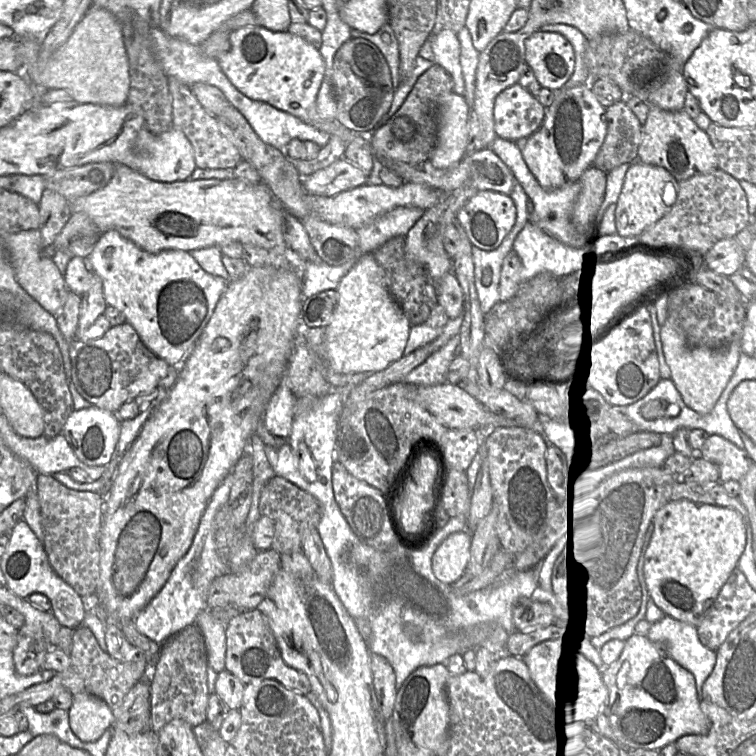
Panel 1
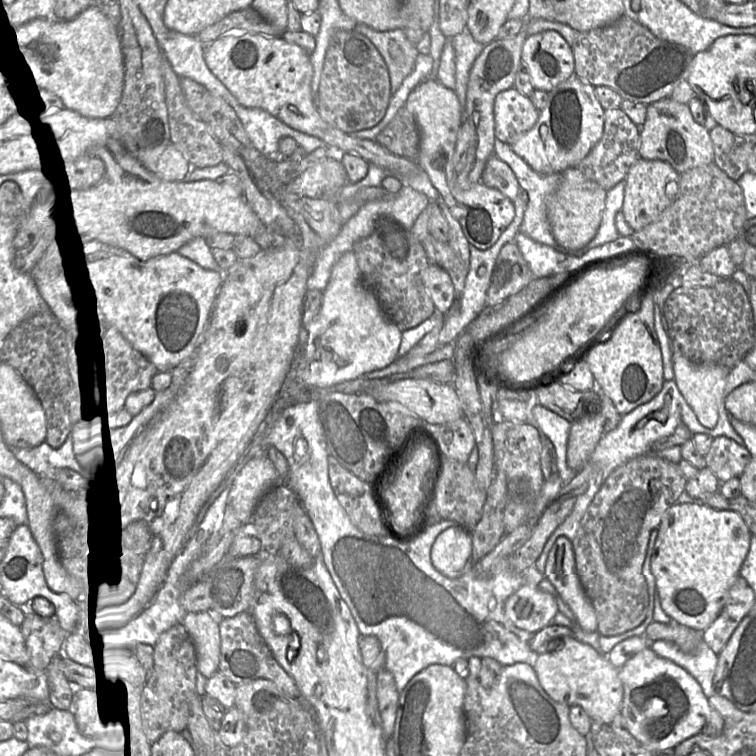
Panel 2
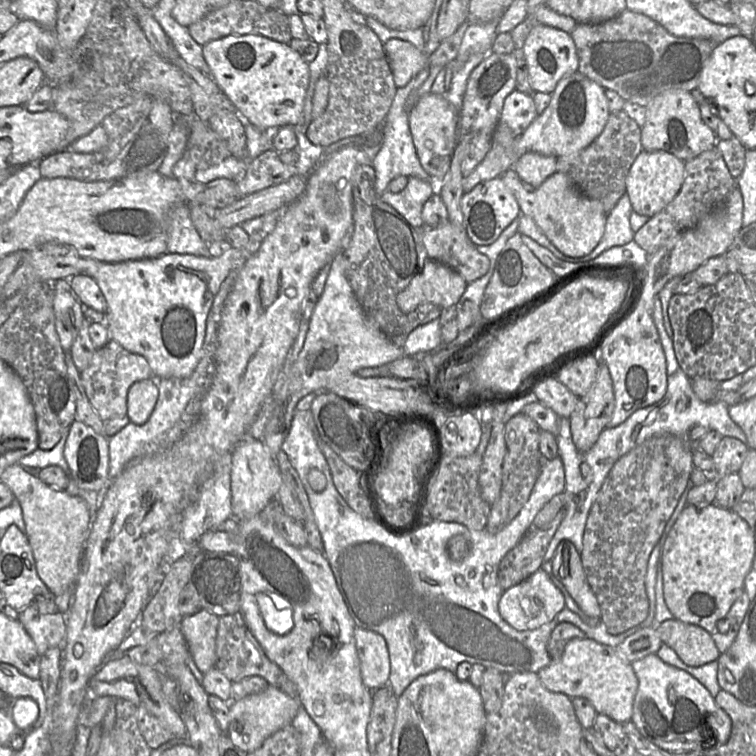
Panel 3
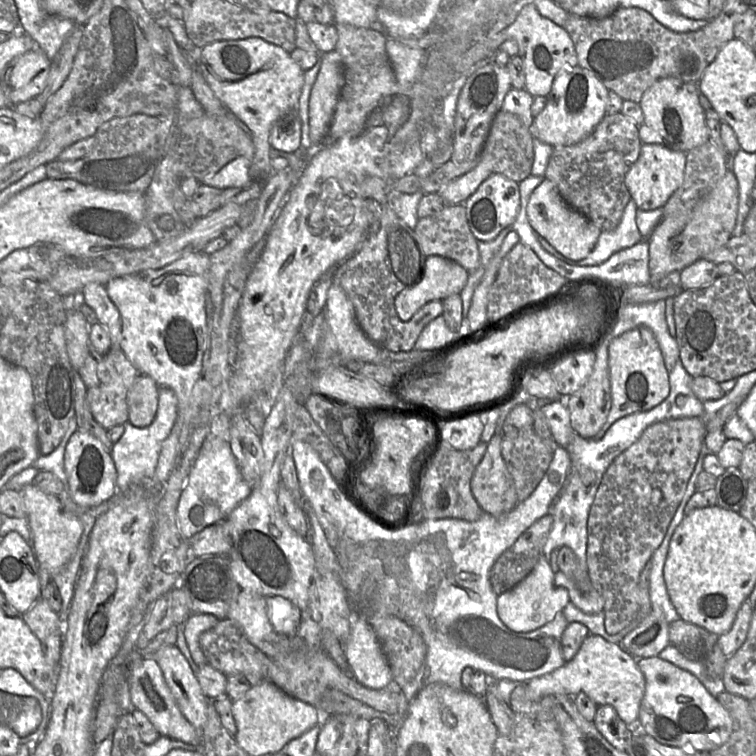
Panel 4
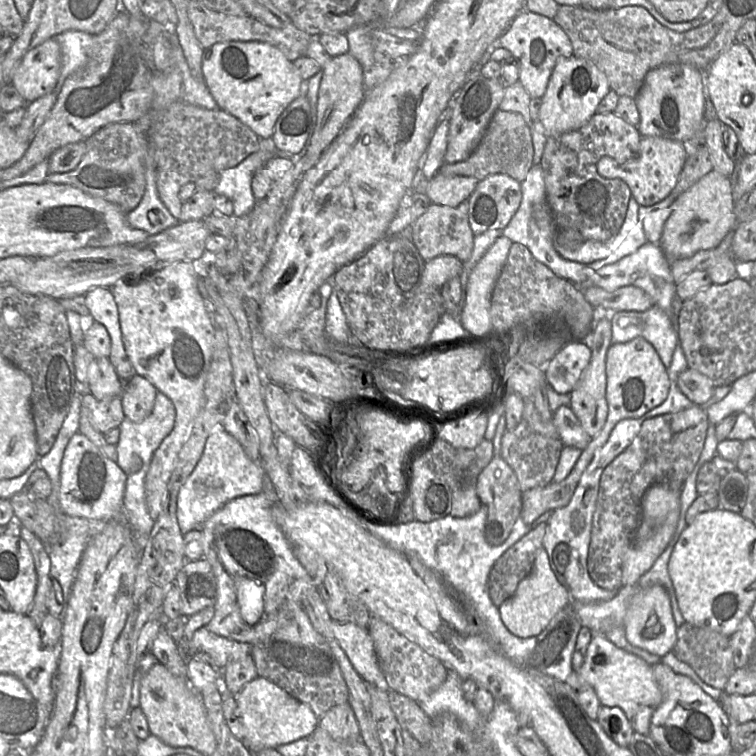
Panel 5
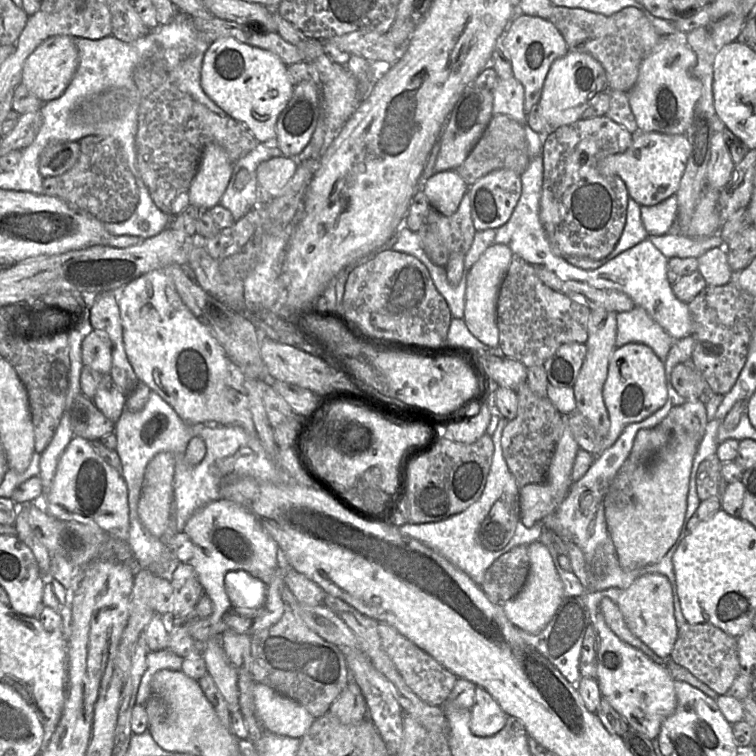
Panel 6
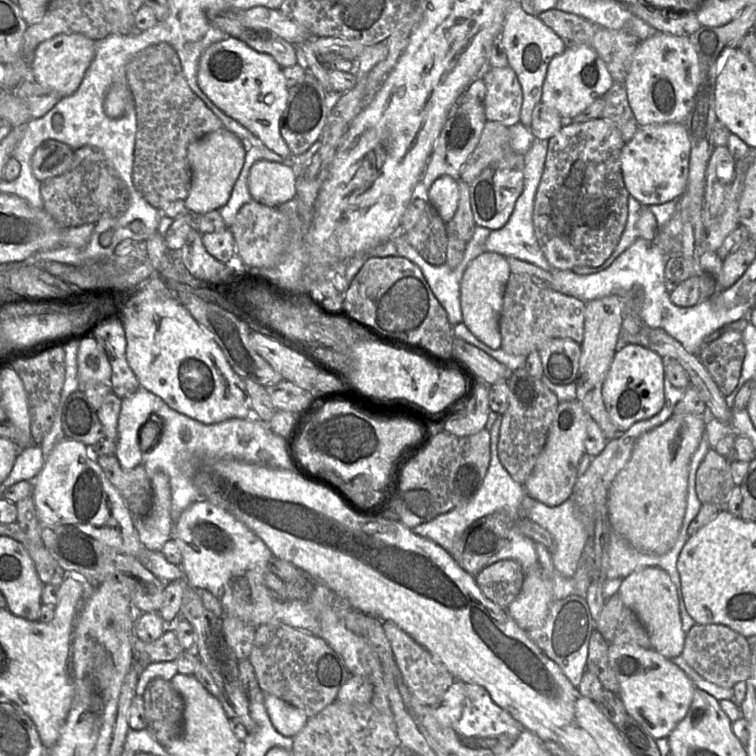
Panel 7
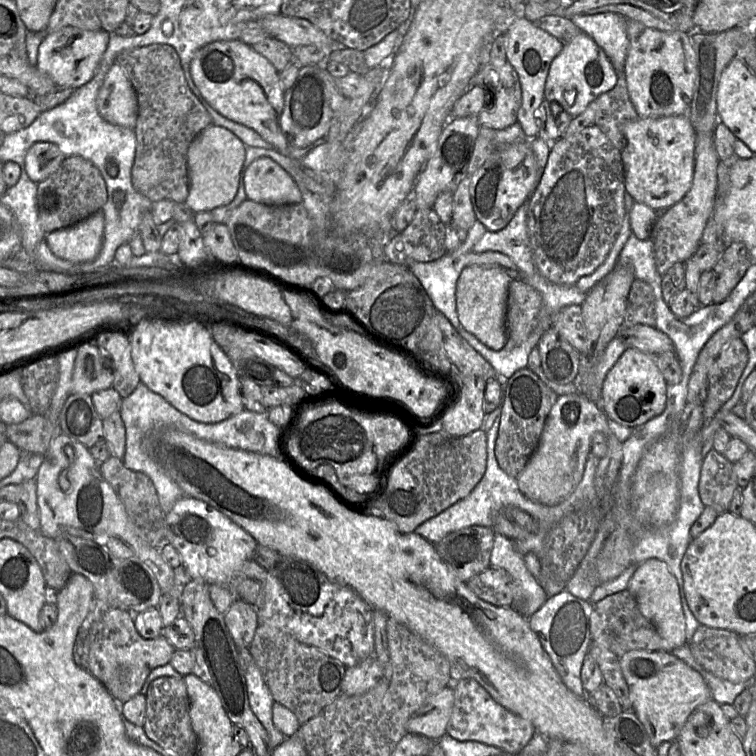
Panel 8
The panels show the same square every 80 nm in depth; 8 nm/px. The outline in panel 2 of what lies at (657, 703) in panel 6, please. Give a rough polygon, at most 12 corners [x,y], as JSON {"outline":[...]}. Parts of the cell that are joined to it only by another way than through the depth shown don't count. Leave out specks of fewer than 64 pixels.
{"outline":[[565,637],[532,668],[555,701],[594,722],[620,713],[616,668],[592,646]]}

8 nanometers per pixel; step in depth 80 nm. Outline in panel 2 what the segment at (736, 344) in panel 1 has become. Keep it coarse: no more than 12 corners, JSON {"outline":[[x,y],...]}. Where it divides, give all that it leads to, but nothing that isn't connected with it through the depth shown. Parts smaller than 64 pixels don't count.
{"outline":[[672,350],[674,381],[714,427],[730,369]]}

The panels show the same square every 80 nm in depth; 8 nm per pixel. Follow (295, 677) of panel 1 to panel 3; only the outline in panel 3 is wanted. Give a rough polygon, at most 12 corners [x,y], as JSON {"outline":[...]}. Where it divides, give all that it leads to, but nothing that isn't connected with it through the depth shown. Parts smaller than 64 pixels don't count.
{"outline":[[241,613],[220,617],[217,668],[232,682],[278,687],[271,661]]}

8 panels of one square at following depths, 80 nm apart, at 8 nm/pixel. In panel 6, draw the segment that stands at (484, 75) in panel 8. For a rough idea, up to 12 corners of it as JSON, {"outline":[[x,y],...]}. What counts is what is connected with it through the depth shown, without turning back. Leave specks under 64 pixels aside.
{"outline":[[514,77],[499,78],[493,115],[527,122],[524,88]]}

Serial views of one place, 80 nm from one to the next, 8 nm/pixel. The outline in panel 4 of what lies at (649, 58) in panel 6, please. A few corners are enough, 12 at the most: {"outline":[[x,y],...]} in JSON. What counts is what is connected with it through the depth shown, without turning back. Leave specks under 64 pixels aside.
{"outline":[[654,82],[641,142],[686,153],[709,131],[698,82]]}

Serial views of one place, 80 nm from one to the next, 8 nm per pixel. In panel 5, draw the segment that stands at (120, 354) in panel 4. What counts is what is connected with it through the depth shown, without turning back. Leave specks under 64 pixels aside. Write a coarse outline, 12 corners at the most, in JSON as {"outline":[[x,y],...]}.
{"outline":[[88,393],[81,406],[103,434],[125,418],[121,396],[97,400]]}

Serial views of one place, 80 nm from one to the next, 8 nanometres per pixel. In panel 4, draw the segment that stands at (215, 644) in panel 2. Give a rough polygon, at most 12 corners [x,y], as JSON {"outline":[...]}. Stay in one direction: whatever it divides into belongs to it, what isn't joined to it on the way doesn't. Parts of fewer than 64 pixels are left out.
{"outline":[[193,613],[182,623],[184,637],[196,665],[207,664],[200,648],[201,634],[219,619]]}

